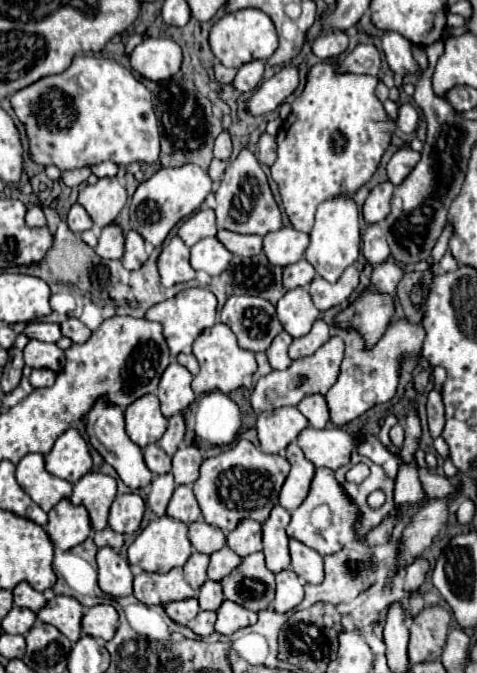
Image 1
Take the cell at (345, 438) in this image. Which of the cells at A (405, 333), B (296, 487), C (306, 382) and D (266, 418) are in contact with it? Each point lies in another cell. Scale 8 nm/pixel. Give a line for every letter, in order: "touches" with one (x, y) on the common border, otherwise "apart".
A: touches (336, 425)
B: touches (304, 454)
C: apart
D: touches (301, 431)

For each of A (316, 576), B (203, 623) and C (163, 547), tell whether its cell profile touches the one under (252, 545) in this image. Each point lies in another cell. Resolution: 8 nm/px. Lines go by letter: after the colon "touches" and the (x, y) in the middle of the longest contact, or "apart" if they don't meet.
A: apart
B: apart
C: apart

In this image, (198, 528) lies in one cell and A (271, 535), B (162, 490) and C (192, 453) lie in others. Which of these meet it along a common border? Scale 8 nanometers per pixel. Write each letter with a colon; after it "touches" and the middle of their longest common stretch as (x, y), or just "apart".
A: apart
B: apart
C: apart

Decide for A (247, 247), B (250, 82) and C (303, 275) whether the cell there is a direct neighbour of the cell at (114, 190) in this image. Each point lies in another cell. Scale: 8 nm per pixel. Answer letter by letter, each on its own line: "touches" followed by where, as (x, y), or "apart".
A: apart
B: apart
C: apart

